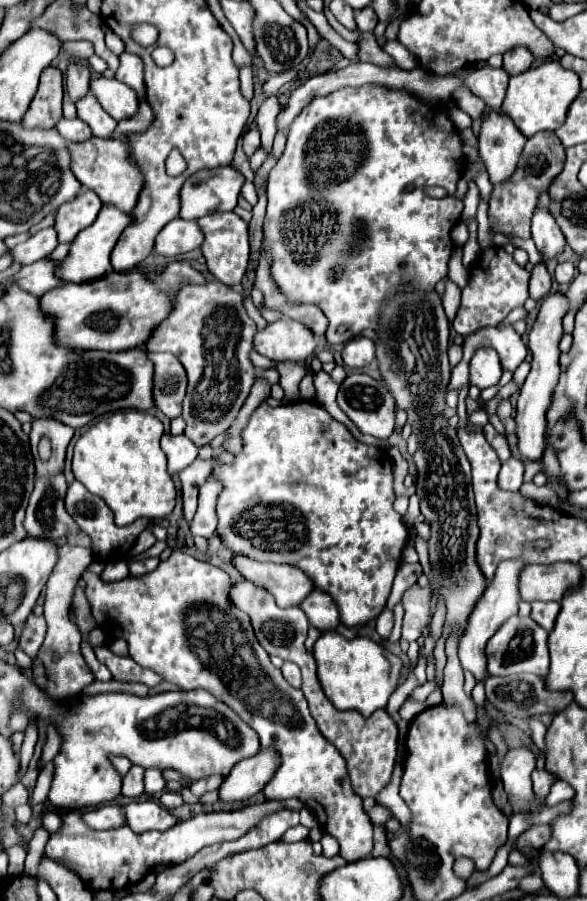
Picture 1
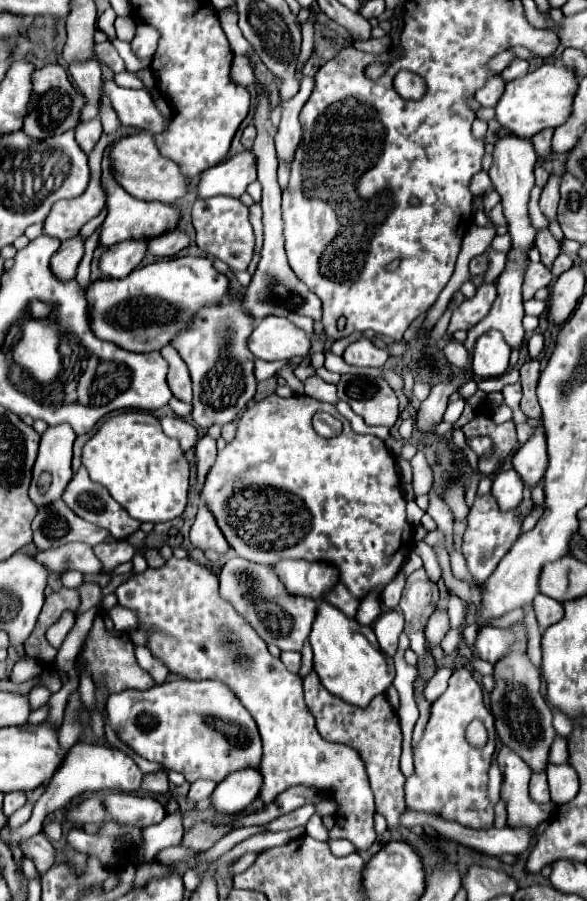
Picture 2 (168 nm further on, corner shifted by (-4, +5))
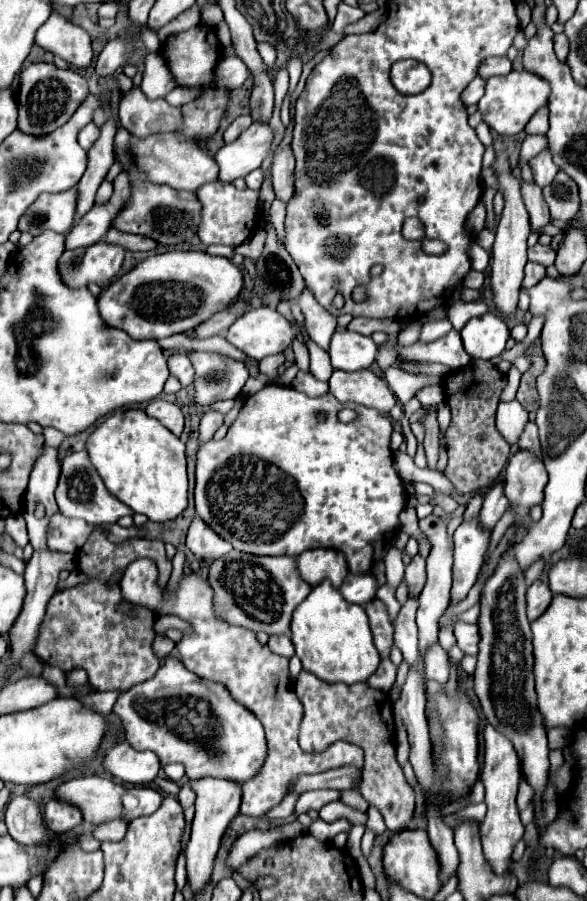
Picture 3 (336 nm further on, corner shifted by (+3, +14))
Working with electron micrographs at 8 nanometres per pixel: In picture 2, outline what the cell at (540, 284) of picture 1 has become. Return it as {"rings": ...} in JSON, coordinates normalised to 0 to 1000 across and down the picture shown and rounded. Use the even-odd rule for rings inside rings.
{"rings":[[[922,254],[922,256],[915,259],[915,263],[911,263],[911,274],[915,274],[918,281],[922,281],[922,292],[939,299],[945,285],[956,281],[952,267],[942,263],[942,259],[939,259],[935,254]]]}

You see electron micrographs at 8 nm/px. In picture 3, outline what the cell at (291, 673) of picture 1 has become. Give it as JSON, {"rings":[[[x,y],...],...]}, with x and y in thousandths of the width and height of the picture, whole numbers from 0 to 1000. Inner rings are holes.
{"rings":[[[460,706],[457,719],[460,719],[467,726],[487,728],[487,730],[497,730],[497,728],[501,728],[501,715],[497,715],[494,706]]]}

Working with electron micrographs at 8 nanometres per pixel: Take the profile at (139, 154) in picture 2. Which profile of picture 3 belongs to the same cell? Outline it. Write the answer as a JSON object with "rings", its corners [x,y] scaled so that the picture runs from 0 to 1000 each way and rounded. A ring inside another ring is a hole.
{"rings":[[[296,147],[290,149],[259,149],[252,153],[225,153],[221,169],[228,171],[232,184],[239,191],[249,193],[252,202],[259,204],[283,204],[296,211],[320,211],[334,213],[348,202],[365,202],[371,195],[371,186],[361,173],[351,166],[324,155],[307,155]]]}

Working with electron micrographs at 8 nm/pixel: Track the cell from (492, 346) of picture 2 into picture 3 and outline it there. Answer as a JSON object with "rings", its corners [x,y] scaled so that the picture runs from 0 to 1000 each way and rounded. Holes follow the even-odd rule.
{"rings":[[[828,346],[825,351],[804,353],[787,366],[784,366],[790,388],[804,397],[821,397],[821,400],[838,400],[855,393],[862,377],[869,375],[862,357],[842,349]]]}

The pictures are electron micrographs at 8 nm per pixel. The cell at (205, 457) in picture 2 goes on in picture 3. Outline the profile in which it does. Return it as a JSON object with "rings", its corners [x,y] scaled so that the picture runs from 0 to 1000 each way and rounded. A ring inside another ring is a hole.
{"rings":[[[354,455],[354,457],[344,462],[344,466],[341,466],[341,475],[337,475],[337,477],[341,477],[341,486],[337,486],[337,491],[348,493],[348,491],[361,488],[365,479],[378,473],[378,468],[382,468],[382,462],[378,462],[378,459]]]}

